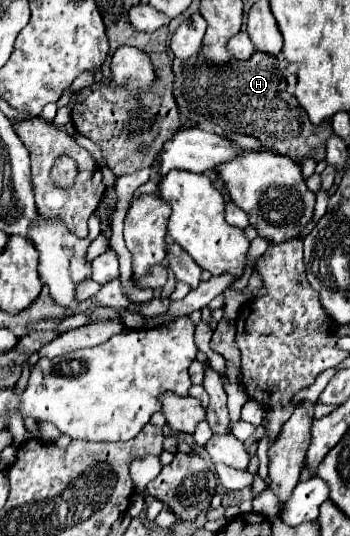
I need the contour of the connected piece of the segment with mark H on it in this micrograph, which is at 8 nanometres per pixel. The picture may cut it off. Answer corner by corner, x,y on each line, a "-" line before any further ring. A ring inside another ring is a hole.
253,53
247,61
231,59
221,65
213,65
201,55
193,55
185,61
173,59
173,95
179,113
185,123
201,125
205,121
241,135
251,135
261,141
265,149
291,157
295,163
311,157
315,161
325,159
327,137
333,135
329,123
315,127
297,99
285,91
285,67
283,57
269,57

